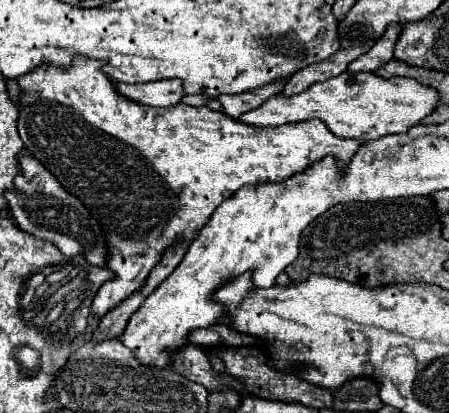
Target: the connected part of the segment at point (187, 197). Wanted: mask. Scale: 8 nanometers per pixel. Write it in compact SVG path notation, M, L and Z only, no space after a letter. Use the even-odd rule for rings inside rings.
M76 57L68 69L40 65L40 69L18 79L22 87L18 133L26 149L68 193L84 203L106 237L106 265L116 273L116 279L98 289L92 303L92 315L96 317L104 317L126 297L136 293L144 285L148 273L160 263L162 253L180 241L192 241L208 223L216 207L230 199L240 187L282 183L328 155L336 159L336 165L344 167L362 145L358 139L336 137L320 119L278 127L252 127L222 111L212 111L206 105L190 107L178 103L164 109L140 107L140 103L128 103L128 99L116 95L116 85L102 73L102 65L104 63L94 59ZM138 155L148 167L138 167Z

